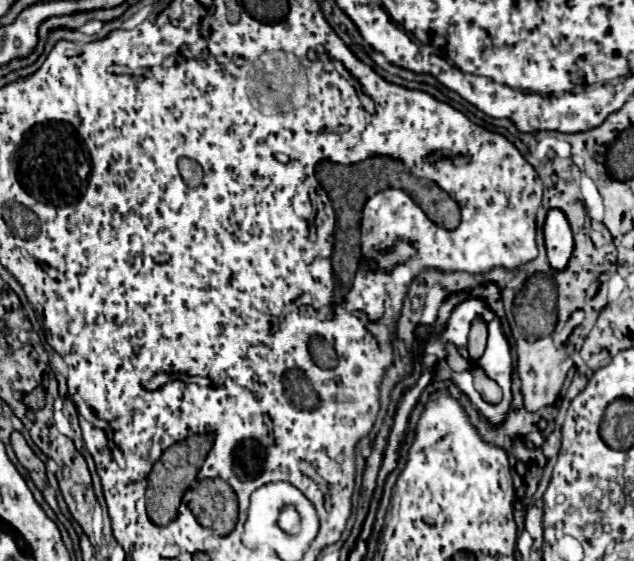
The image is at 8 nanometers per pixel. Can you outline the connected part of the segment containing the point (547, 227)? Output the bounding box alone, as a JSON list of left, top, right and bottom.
[544,210,574,272]

